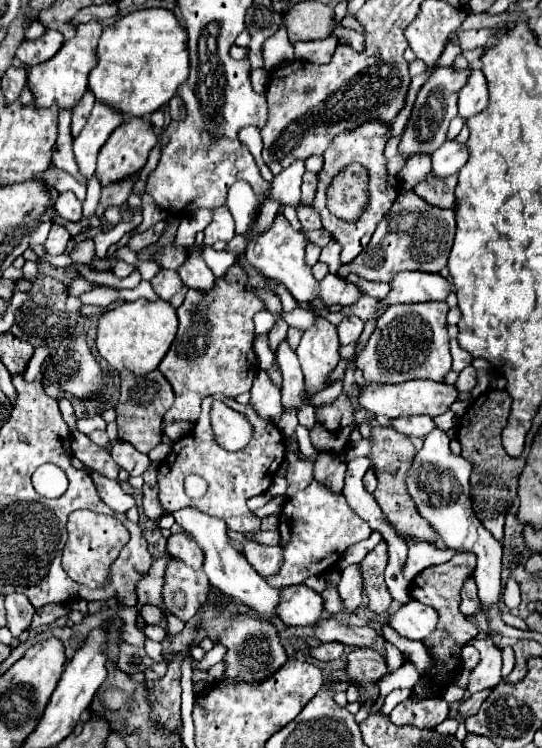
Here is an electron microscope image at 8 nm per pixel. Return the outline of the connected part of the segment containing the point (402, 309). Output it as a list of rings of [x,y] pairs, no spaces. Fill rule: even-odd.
[[[441,301],[441,303],[413,303],[413,305],[391,305],[391,309],[387,309],[379,321],[377,321],[377,329],[375,329],[375,335],[371,335],[371,341],[367,343],[367,349],[357,357],[355,365],[359,369],[363,369],[363,375],[365,377],[371,377],[371,381],[391,381],[391,383],[399,383],[399,381],[411,381],[411,377],[415,379],[431,379],[431,381],[441,381],[449,371],[451,371],[451,355],[449,355],[449,335],[447,335],[447,303]]]

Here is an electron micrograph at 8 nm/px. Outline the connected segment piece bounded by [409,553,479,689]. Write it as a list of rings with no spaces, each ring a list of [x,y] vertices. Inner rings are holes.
[[[457,553],[447,563],[441,563],[441,565],[435,565],[435,567],[427,567],[425,571],[421,571],[411,581],[409,595],[413,599],[433,607],[439,613],[437,629],[433,631],[433,635],[423,639],[425,647],[429,649],[429,657],[433,661],[433,667],[431,667],[431,671],[427,675],[429,683],[433,685],[433,689],[443,689],[455,677],[459,677],[459,673],[463,671],[463,667],[461,667],[461,649],[469,641],[473,641],[477,637],[477,633],[479,633],[479,629],[473,625],[473,621],[467,619],[459,611],[459,591],[463,587],[463,581],[471,577],[473,569],[475,569],[475,555],[473,553]]]

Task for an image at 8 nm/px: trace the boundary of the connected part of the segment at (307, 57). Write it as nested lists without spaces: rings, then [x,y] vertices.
[[[333,33],[325,39],[317,39],[311,43],[295,43],[295,59],[325,65],[331,59],[331,55],[335,53],[337,45],[339,45],[339,41]]]

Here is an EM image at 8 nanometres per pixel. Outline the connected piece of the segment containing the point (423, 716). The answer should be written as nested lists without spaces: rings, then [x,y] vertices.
[[[423,699],[423,701],[403,701],[399,703],[389,719],[393,725],[413,725],[419,729],[435,729],[449,715],[449,705],[445,699]]]

